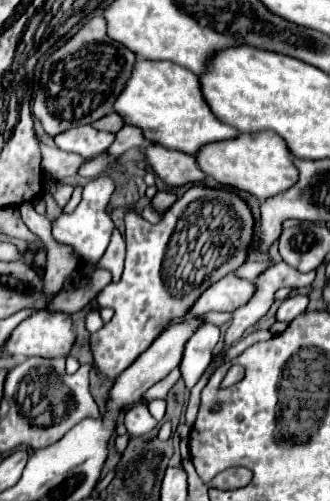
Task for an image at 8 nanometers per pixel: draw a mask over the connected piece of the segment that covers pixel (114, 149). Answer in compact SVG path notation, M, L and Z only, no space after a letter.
M124 124L124 128L116 134L116 140L114 144L110 146L110 154L114 156L120 156L122 152L126 152L128 148L134 148L134 146L142 146L144 144L144 134L138 126L132 126L132 124Z

